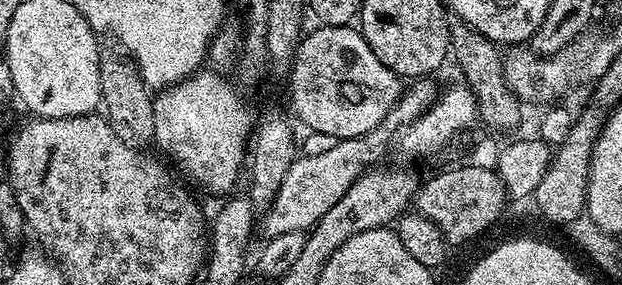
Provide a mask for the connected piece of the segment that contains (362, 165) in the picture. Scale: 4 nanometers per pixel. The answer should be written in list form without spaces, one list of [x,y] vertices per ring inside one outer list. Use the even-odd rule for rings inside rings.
[[[423,77],[413,80],[403,90],[402,96],[396,101],[396,105],[384,117],[376,129],[364,133],[360,137],[351,139],[339,139],[327,149],[325,153],[315,155],[302,155],[295,158],[293,165],[284,173],[284,179],[280,181],[280,187],[274,191],[274,200],[269,207],[265,208],[260,215],[262,231],[267,240],[280,236],[284,233],[296,233],[297,231],[309,232],[311,227],[317,225],[320,217],[344,197],[349,187],[365,172],[375,165],[381,164],[386,155],[386,146],[391,143],[403,127],[410,122],[416,121],[428,110],[440,94],[440,87],[434,84],[435,80]],[[262,217],[262,219],[261,219]]]

